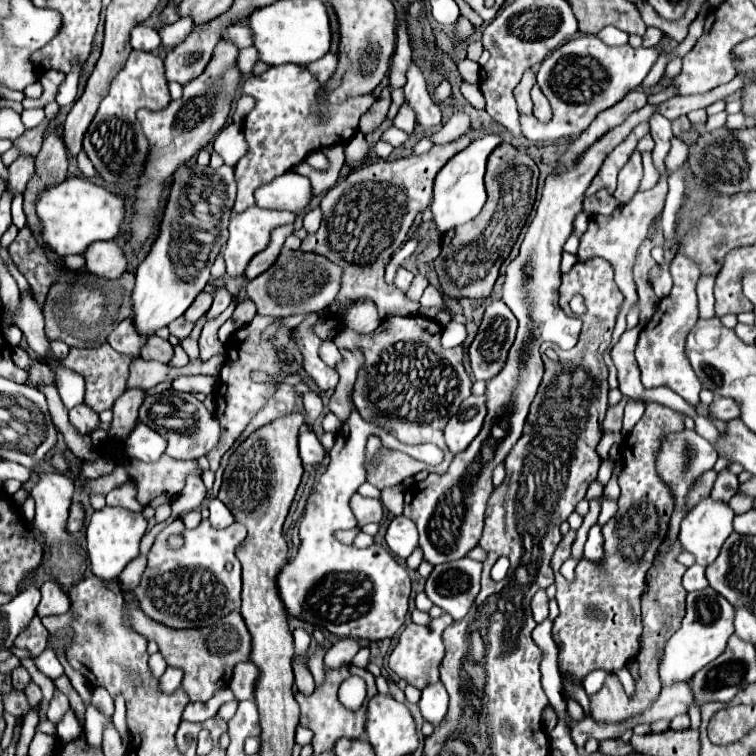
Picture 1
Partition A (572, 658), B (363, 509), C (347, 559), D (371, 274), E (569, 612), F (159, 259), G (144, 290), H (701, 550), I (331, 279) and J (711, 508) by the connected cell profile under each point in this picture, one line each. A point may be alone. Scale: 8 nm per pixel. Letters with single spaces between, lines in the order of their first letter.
A E
B
C
D
F G
H J
I

